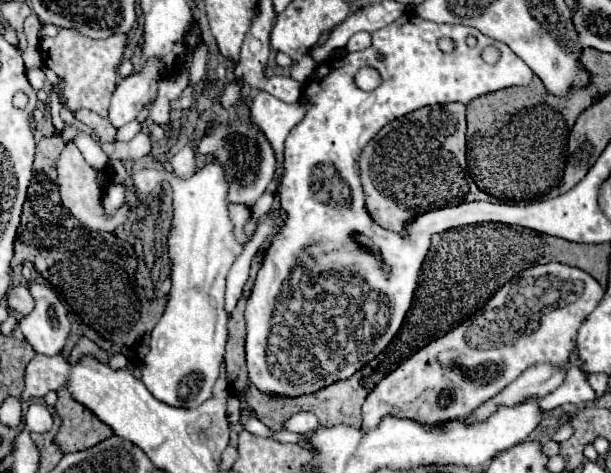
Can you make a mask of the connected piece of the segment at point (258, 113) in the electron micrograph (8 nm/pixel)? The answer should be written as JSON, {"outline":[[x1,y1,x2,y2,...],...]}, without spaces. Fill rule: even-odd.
{"outline":[[265,91,259,93,251,103,251,113,263,129,265,137,271,141,277,159,283,159,283,141,289,131,305,117,309,107,311,103,301,99,295,103,283,103]]}

